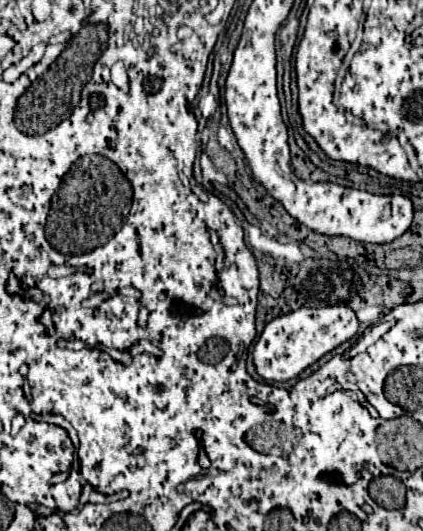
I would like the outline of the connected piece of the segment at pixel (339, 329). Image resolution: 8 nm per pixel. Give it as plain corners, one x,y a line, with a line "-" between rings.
347,305
321,307
321,309
297,309
293,313
281,315
265,325
259,341
253,347
253,363
257,373
265,381
287,383
295,379
309,365
319,361
325,353
333,351
341,343
349,341
359,329
355,311

